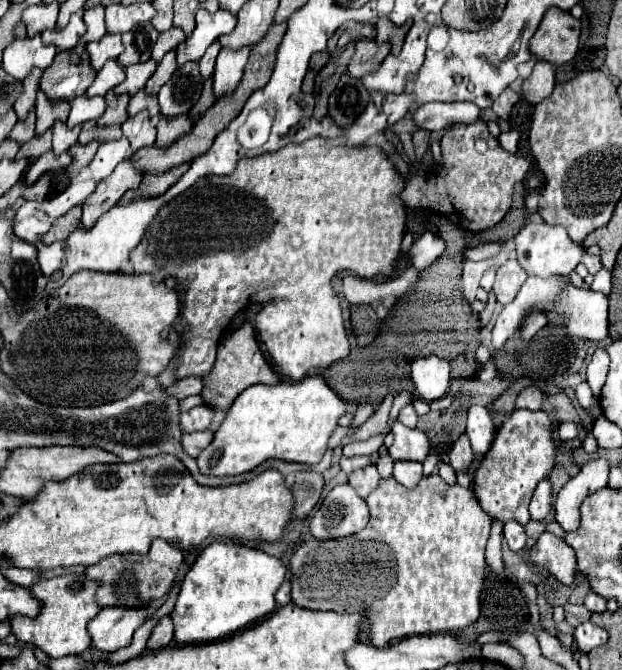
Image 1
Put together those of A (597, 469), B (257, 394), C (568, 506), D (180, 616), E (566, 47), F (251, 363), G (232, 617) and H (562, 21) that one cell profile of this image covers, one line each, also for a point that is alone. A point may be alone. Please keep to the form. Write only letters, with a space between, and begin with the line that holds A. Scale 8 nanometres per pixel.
A C
B
D G
E H
F

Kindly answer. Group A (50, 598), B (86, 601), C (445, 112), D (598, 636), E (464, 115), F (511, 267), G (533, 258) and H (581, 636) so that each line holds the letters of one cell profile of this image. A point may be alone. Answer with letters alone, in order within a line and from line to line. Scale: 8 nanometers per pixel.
A B
C E
D H
F
G

